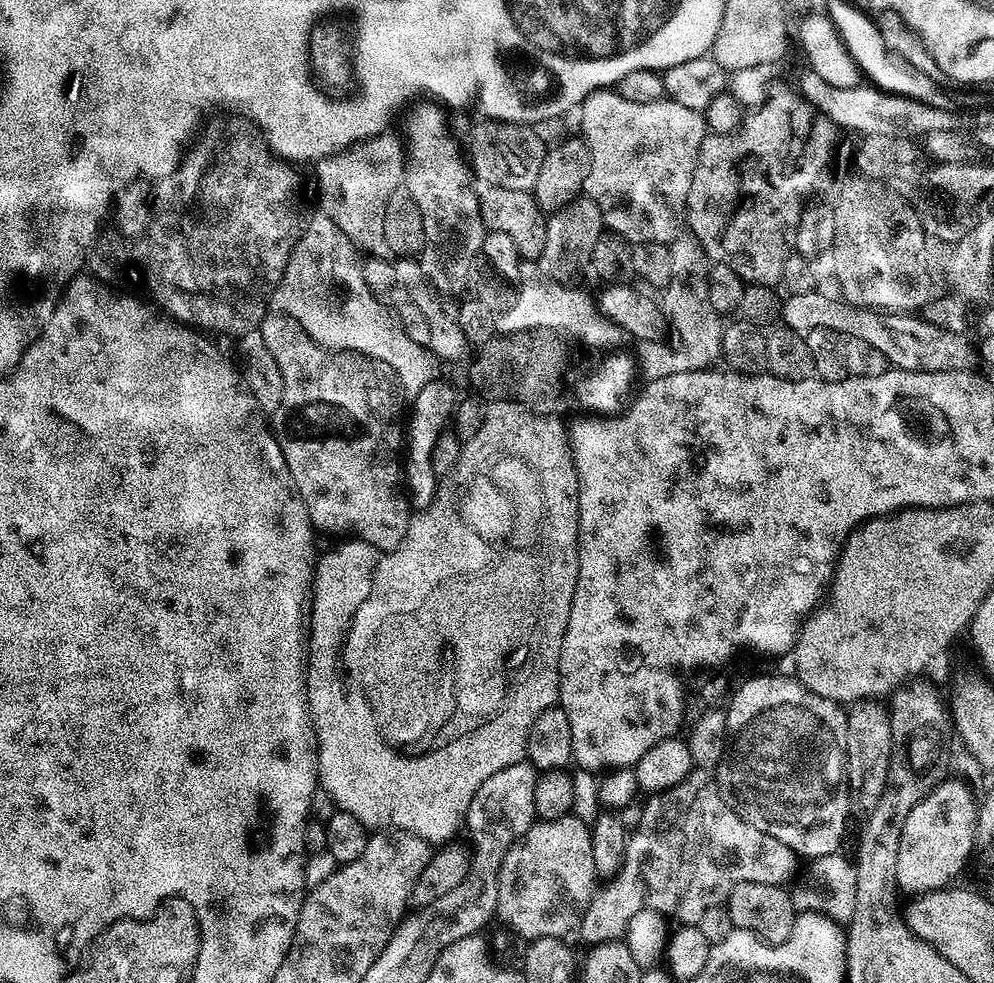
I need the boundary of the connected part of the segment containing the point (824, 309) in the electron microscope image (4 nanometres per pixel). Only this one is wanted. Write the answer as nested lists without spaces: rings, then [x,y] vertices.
[[[820,291],[791,293],[782,304],[783,327],[801,334],[816,328],[851,334],[874,346],[874,350],[882,350],[891,367],[907,372],[971,372],[977,367],[978,348],[967,340],[967,335],[934,326],[916,314],[903,314],[897,310],[881,314],[875,308],[863,308],[839,295],[827,296]]]

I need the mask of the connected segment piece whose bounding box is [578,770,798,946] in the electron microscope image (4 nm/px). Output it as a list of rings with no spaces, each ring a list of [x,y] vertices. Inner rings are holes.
[[[692,770],[672,789],[649,795],[647,800],[648,805],[636,824],[636,832],[634,828],[628,837],[624,865],[620,867],[619,874],[597,891],[580,919],[578,936],[585,940],[585,945],[620,940],[625,935],[630,918],[647,908],[660,912],[665,918],[680,920],[676,922],[681,925],[694,926],[702,914],[710,910],[710,906],[723,905],[738,882],[766,882],[784,886],[796,872],[796,852],[778,842],[778,838],[770,838],[770,834],[762,834],[762,830],[754,830],[754,826],[738,818],[738,814],[726,806],[715,779],[707,771]]]

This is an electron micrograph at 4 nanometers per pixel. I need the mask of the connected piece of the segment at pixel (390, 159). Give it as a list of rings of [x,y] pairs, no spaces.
[[[381,134],[379,136],[369,136],[367,139],[354,143],[341,151],[333,152],[332,155],[324,157],[315,165],[316,168],[316,184],[320,187],[320,208],[319,211],[323,215],[330,218],[330,222],[334,222],[334,226],[338,226],[338,230],[342,230],[342,234],[346,234],[346,238],[350,238],[350,242],[356,245],[361,253],[371,254],[373,257],[383,257],[388,252],[386,246],[386,202],[390,202],[390,194],[394,194],[394,190],[398,190],[404,184],[404,169],[406,167],[406,154],[394,137],[389,134]]]

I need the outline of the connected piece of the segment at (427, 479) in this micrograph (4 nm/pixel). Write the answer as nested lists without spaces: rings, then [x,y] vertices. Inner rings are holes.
[[[443,378],[431,380],[411,397],[410,415],[406,420],[406,455],[402,460],[402,476],[413,509],[425,508],[436,497],[438,477],[432,465],[434,446],[440,433],[445,431],[447,424],[444,423],[453,419],[457,403],[458,395]]]

